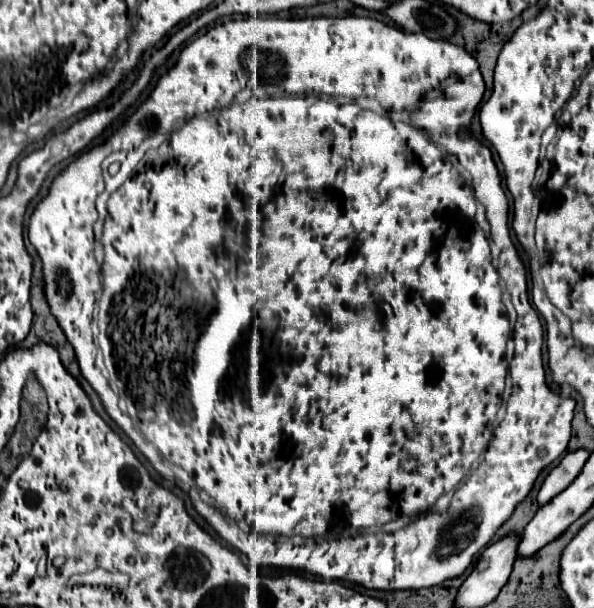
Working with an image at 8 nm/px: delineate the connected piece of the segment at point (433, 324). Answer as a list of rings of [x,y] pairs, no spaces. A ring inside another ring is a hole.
[[[268,16],[268,17],[249,17],[249,18],[248,18],[248,19],[246,19],[246,18],[239,18],[239,17],[238,17],[238,18],[235,18],[235,19],[229,19],[229,20],[226,20],[226,21],[225,21],[225,22],[223,22],[223,23],[220,23],[220,24],[217,24],[217,25],[215,25],[215,26],[212,26],[212,27],[210,27],[210,28],[209,28],[209,29],[208,29],[208,31],[206,31],[206,33],[204,33],[204,35],[202,35],[202,37],[198,37],[198,39],[194,39],[194,41],[192,41],[192,43],[190,43],[190,45],[188,45],[188,47],[184,47],[184,49],[182,49],[182,53],[180,53],[180,59],[178,59],[178,63],[176,63],[176,65],[174,65],[174,67],[172,67],[172,69],[170,69],[170,71],[168,71],[168,73],[166,73],[166,75],[164,75],[164,77],[162,77],[162,79],[160,79],[160,81],[158,81],[158,85],[156,85],[156,89],[154,89],[154,91],[152,91],[152,93],[150,93],[150,97],[148,97],[148,99],[146,99],[146,101],[144,101],[144,103],[142,103],[142,105],[140,105],[140,107],[138,107],[138,109],[136,109],[136,113],[134,113],[134,115],[130,115],[130,117],[128,117],[128,121],[126,121],[126,125],[124,125],[124,127],[122,127],[122,129],[120,129],[120,131],[118,131],[118,133],[114,133],[114,135],[112,135],[112,137],[110,137],[110,139],[108,139],[108,141],[106,141],[106,143],[104,143],[104,145],[100,145],[100,147],[94,147],[94,149],[90,149],[90,151],[88,151],[88,153],[82,153],[82,155],[80,155],[80,157],[78,157],[78,159],[76,159],[76,161],[72,161],[72,163],[70,163],[70,165],[68,165],[68,167],[66,167],[66,171],[62,171],[62,173],[60,173],[60,175],[58,175],[58,177],[56,177],[56,179],[54,179],[54,183],[52,183],[52,187],[50,187],[50,193],[48,193],[48,195],[46,195],[46,197],[44,197],[44,199],[42,199],[42,201],[40,201],[40,203],[38,203],[38,205],[36,205],[36,209],[34,209],[34,213],[32,213],[32,217],[30,217],[30,227],[28,227],[28,237],[30,237],[30,243],[32,243],[32,245],[34,245],[34,247],[36,247],[36,251],[38,251],[38,255],[40,255],[40,257],[42,257],[42,263],[44,263],[44,281],[46,281],[46,297],[48,297],[48,305],[50,305],[50,311],[52,311],[52,315],[54,315],[54,317],[56,317],[56,319],[58,319],[58,323],[60,323],[60,327],[62,327],[62,329],[64,329],[64,333],[66,333],[66,337],[68,337],[68,341],[70,341],[70,343],[72,343],[72,347],[74,347],[74,351],[76,351],[76,357],[78,357],[78,365],[80,365],[80,371],[82,371],[82,375],[84,375],[84,377],[86,377],[86,379],[88,379],[88,381],[90,381],[90,385],[92,385],[92,387],[94,387],[94,389],[96,389],[96,393],[98,393],[98,395],[100,395],[100,399],[102,399],[102,403],[104,403],[104,407],[106,407],[106,411],[108,411],[108,415],[110,415],[110,417],[112,417],[112,419],[114,419],[114,421],[116,421],[116,423],[118,423],[118,425],[120,425],[120,427],[122,427],[122,429],[124,429],[124,431],[126,431],[126,433],[128,433],[128,437],[130,437],[130,439],[132,439],[132,441],[134,441],[134,443],[136,443],[136,447],[138,447],[138,449],[140,449],[140,451],[142,451],[142,453],[144,453],[144,455],[146,455],[146,457],[148,457],[148,459],[150,459],[150,461],[152,461],[152,465],[154,465],[154,467],[156,467],[156,471],[158,471],[158,473],[162,473],[162,475],[164,475],[164,477],[168,477],[168,473],[170,473],[170,475],[172,475],[172,467],[170,467],[170,465],[168,465],[168,469],[166,469],[166,467],[164,467],[164,461],[170,461],[170,463],[174,463],[174,465],[180,465],[180,467],[184,467],[184,469],[186,469],[186,471],[188,471],[188,473],[190,473],[190,475],[192,475],[192,477],[194,477],[194,482],[195,482],[195,484],[196,484],[196,487],[197,487],[197,489],[198,489],[198,491],[199,491],[199,495],[200,495],[200,498],[201,498],[201,499],[202,499],[202,501],[204,501],[204,502],[206,502],[206,503],[213,503],[213,504],[214,504],[214,503],[215,503],[215,502],[218,502],[218,503],[220,503],[220,505],[222,505],[222,507],[224,507],[224,509],[226,509],[226,515],[224,515],[224,513],[220,513],[220,511],[216,511],[216,513],[212,513],[212,515],[202,515],[202,517],[204,517],[204,519],[206,519],[206,521],[208,521],[208,523],[210,523],[210,525],[212,525],[212,527],[214,527],[214,529],[216,529],[216,531],[218,531],[218,533],[220,533],[220,535],[222,535],[222,537],[224,537],[224,539],[226,539],[226,543],[227,543],[227,545],[228,545],[228,546],[229,546],[229,547],[230,547],[230,545],[231,545],[231,546],[232,546],[232,547],[233,547],[233,548],[234,548],[234,550],[235,550],[235,551],[236,551],[236,552],[238,552],[238,550],[239,550],[239,551],[240,551],[240,553],[241,553],[241,554],[242,554],[242,555],[244,555],[244,556],[245,556],[245,557],[246,557],[246,558],[247,558],[247,559],[248,559],[248,563],[250,563],[250,565],[254,565],[254,567],[264,567],[264,565],[272,565],[272,567],[290,567],[290,569],[304,569],[304,571],[308,571],[308,573],[314,573],[314,575],[320,575],[320,577],[324,577],[324,579],[330,579],[330,581],[332,581],[332,579],[340,579],[340,581],[352,581],[352,583],[358,583],[358,585],[362,585],[362,587],[366,587],[366,589],[382,589],[382,591],[388,591],[388,589],[396,589],[396,591],[398,591],[398,589],[422,589],[422,587],[432,587],[432,585],[438,585],[438,583],[442,583],[442,581],[446,581],[446,579],[452,579],[452,577],[458,577],[458,575],[462,575],[462,573],[464,573],[464,571],[466,571],[466,567],[468,567],[468,565],[470,565],[470,563],[472,563],[472,559],[474,559],[474,555],[476,555],[476,553],[478,553],[478,551],[482,551],[482,549],[484,549],[484,547],[486,547],[486,545],[488,545],[488,543],[490,543],[490,539],[492,539],[492,537],[494,537],[494,533],[496,533],[496,529],[498,529],[498,527],[500,527],[500,525],[502,525],[502,523],[504,523],[504,521],[506,521],[506,519],[508,519],[508,517],[510,517],[510,515],[512,515],[512,511],[514,511],[514,507],[516,507],[516,505],[518,505],[518,503],[520,503],[520,501],[522,501],[522,499],[524,499],[524,497],[526,497],[526,495],[528,495],[528,491],[530,491],[530,489],[532,489],[532,483],[534,483],[534,481],[536,481],[536,477],[538,477],[538,473],[540,473],[540,471],[542,471],[542,469],[544,469],[544,467],[548,467],[548,465],[550,465],[550,463],[552,463],[552,461],[554,461],[554,459],[558,459],[558,457],[560,457],[560,455],[562,455],[562,453],[564,453],[564,449],[566,449],[566,447],[568,447],[568,441],[570,441],[570,421],[572,421],[572,411],[574,411],[574,407],[576,407],[576,401],[574,401],[574,399],[562,399],[562,397],[560,397],[560,395],[556,395],[556,393],[554,393],[554,391],[552,391],[552,389],[550,389],[550,387],[548,387],[548,383],[546,383],[546,373],[544,373],[544,367],[542,367],[542,359],[540,359],[540,347],[542,347],[542,323],[540,323],[540,317],[538,317],[538,313],[536,313],[536,311],[534,311],[534,307],[533,307],[533,305],[532,305],[532,304],[531,304],[531,303],[530,303],[530,299],[529,299],[529,295],[528,295],[528,289],[526,289],[526,285],[528,285],[528,279],[526,279],[526,267],[524,267],[524,263],[522,263],[522,259],[520,259],[520,257],[518,257],[518,251],[516,251],[516,247],[514,247],[514,243],[512,243],[512,239],[510,239],[510,229],[508,229],[508,199],[506,199],[506,193],[504,193],[504,189],[502,189],[502,183],[500,183],[500,175],[498,175],[498,169],[496,169],[496,163],[494,163],[494,159],[492,159],[492,153],[490,153],[490,149],[488,149],[488,147],[486,147],[486,145],[482,145],[482,143],[478,143],[478,141],[476,141],[476,139],[472,139],[472,137],[460,137],[460,129],[464,129],[464,127],[466,127],[466,123],[470,123],[470,121],[472,121],[472,117],[474,117],[474,111],[476,111],[476,107],[478,107],[478,103],[480,103],[480,101],[482,101],[482,95],[484,95],[484,79],[482,79],[482,73],[480,73],[480,69],[478,69],[478,63],[476,63],[476,59],[474,59],[474,57],[472,57],[472,55],[468,55],[468,51],[464,51],[464,49],[462,49],[462,47],[458,47],[458,45],[454,45],[454,43],[448,43],[448,41],[432,41],[432,39],[428,39],[428,37],[426,37],[426,35],[420,35],[420,33],[406,33],[406,31],[402,31],[402,29],[398,29],[398,27],[397,27],[397,26],[396,26],[396,25],[390,25],[390,24],[386,24],[386,23],[384,23],[384,22],[382,22],[382,21],[378,21],[378,20],[376,20],[376,19],[368,19],[368,17],[340,17],[340,19],[332,19],[332,17],[316,17],[316,19],[280,19],[280,18],[277,18],[277,17],[274,17],[274,16]],[[390,111],[410,111],[410,117],[414,117],[414,127],[412,127],[412,125],[408,125],[408,123],[404,123],[404,121],[392,121],[392,119],[390,119],[390,117],[388,117],[388,113],[390,113]],[[120,147],[132,147],[132,149],[136,149],[136,151],[138,151],[138,157],[142,157],[142,158],[143,158],[143,154],[145,154],[145,153],[146,153],[146,152],[147,152],[147,151],[148,151],[148,150],[150,150],[150,149],[152,149],[152,151],[148,151],[148,153],[146,153],[146,157],[144,157],[144,163],[142,163],[142,167],[140,167],[140,169],[138,169],[138,171],[136,171],[136,175],[134,175],[134,177],[132,177],[132,179],[128,179],[128,181],[126,181],[126,183],[124,183],[124,185],[122,185],[122,187],[120,187],[120,189],[118,189],[118,191],[116,191],[116,193],[112,193],[112,197],[110,197],[110,195],[106,195],[106,179],[104,179],[104,177],[102,177],[102,161],[104,161],[104,159],[106,159],[106,157],[108,157],[108,155],[110,155],[110,153],[114,153],[114,151],[118,151],[118,149],[120,149]],[[316,171],[332,171],[332,175],[328,175],[328,177],[324,177],[324,173],[316,173]],[[101,235],[102,235],[102,239],[100,239],[100,241],[102,241],[102,245],[104,245],[104,251],[106,251],[106,257],[104,257],[104,265],[102,265],[102,277],[104,277],[104,279],[102,279],[102,287],[104,287],[104,289],[102,289],[102,297],[100,297],[100,301],[98,301],[98,303],[100,303],[100,315],[98,315],[98,317],[100,317],[100,319],[98,319],[98,327],[100,327],[100,335],[98,335],[98,343],[100,343],[100,349],[102,349],[102,347],[106,347],[106,345],[110,345],[110,355],[112,355],[112,363],[114,363],[114,367],[116,367],[116,373],[118,373],[118,377],[120,377],[120,379],[122,379],[122,381],[124,381],[124,383],[126,383],[126,389],[128,389],[128,393],[130,393],[130,397],[132,397],[132,399],[134,399],[134,403],[136,403],[136,409],[138,409],[138,417],[137,417],[137,419],[136,419],[136,422],[137,422],[137,421],[139,421],[139,423],[136,423],[136,422],[135,422],[135,423],[132,423],[132,419],[130,419],[130,417],[128,417],[128,415],[124,415],[124,413],[122,413],[122,411],[120,411],[120,409],[118,409],[118,395],[116,395],[116,393],[114,393],[114,391],[112,391],[112,389],[110,389],[110,387],[108,387],[108,381],[106,381],[106,379],[104,379],[104,377],[102,377],[102,373],[100,373],[100,369],[98,369],[98,367],[96,367],[96,363],[94,363],[94,359],[96,359],[96,353],[98,353],[98,345],[96,345],[96,343],[94,343],[94,335],[92,335],[92,321],[94,321],[94,301],[96,301],[96,291],[100,291],[100,265],[98,265],[98,261],[96,261],[96,257],[94,257],[94,249],[96,249],[96,239],[99,239],[99,238],[100,238],[100,236],[101,236]],[[150,343],[152,343],[152,351],[154,351],[154,355],[156,355],[156,359],[154,359],[154,355],[148,355],[148,345],[150,345]],[[254,349],[256,349],[256,351],[258,351],[258,353],[260,353],[260,351],[264,351],[264,355],[266,355],[266,357],[268,357],[268,355],[270,355],[270,357],[272,357],[272,361],[270,361],[270,363],[268,363],[268,367],[270,367],[270,371],[272,371],[272,379],[270,379],[270,385],[264,385],[264,387],[262,387],[262,403],[260,403],[260,409],[258,409],[258,411],[256,411],[256,409],[254,409],[254,407],[252,407],[252,405],[250,405],[250,403],[248,403],[248,399],[250,399],[250,387],[248,387],[248,369],[250,369],[250,363],[248,363],[248,361],[250,361],[250,353],[252,353],[252,351],[254,351]],[[494,415],[497,415],[497,418],[496,418],[496,421],[497,421],[497,422],[500,422],[500,423],[499,423],[499,424],[498,424],[498,425],[497,425],[497,426],[496,426],[496,428],[495,428],[495,430],[496,430],[496,431],[494,431],[494,437],[492,437],[492,441],[490,441],[490,445],[488,445],[488,437],[490,437],[490,427],[492,427],[492,421],[494,421]],[[486,445],[488,445],[488,449],[486,449],[486,455],[484,455],[484,461],[482,461],[482,463],[480,463],[480,469],[478,469],[478,471],[474,471],[474,473],[472,473],[472,475],[468,475],[468,479],[466,479],[466,481],[464,481],[464,483],[462,483],[462,485],[460,485],[460,489],[458,489],[458,491],[456,491],[456,493],[454,493],[454,495],[452,495],[452,503],[450,503],[450,507],[448,507],[448,511],[446,511],[446,513],[420,513],[420,511],[426,511],[426,509],[430,509],[430,507],[432,507],[432,505],[434,505],[434,503],[436,503],[436,499],[438,499],[438,497],[440,497],[440,495],[442,495],[442,493],[448,493],[448,491],[452,491],[452,489],[454,489],[454,487],[456,487],[456,485],[458,485],[458,483],[460,483],[460,481],[462,481],[462,479],[464,479],[464,475],[466,475],[466,473],[468,473],[468,469],[470,469],[470,465],[472,465],[472,463],[474,463],[474,459],[476,459],[476,457],[478,457],[478,455],[480,455],[480,453],[482,453],[482,447],[486,447]],[[414,513],[418,513],[418,515],[416,515],[416,517],[414,517],[414,519],[412,519],[412,521],[408,521],[408,523],[406,523],[406,525],[404,525],[404,527],[400,527],[400,529],[398,529],[398,531],[394,531],[394,533],[388,533],[388,531],[366,531],[366,529],[368,529],[368,527],[370,527],[370,525],[386,525],[386,523],[390,523],[390,521],[394,521],[394,517],[396,517],[396,515],[414,515]],[[234,519],[236,519],[236,521],[246,521],[246,523],[248,523],[248,525],[250,525],[250,531],[248,531],[248,533],[246,533],[246,531],[244,531],[244,529],[242,529],[242,527],[240,527],[240,523],[236,523],[236,521],[234,521]],[[292,535],[300,535],[300,537],[304,537],[304,539],[306,539],[306,541],[304,541],[304,543],[306,543],[306,545],[300,545],[300,547],[298,547],[298,545],[292,545],[292,543],[290,543],[290,537],[292,537]]]

